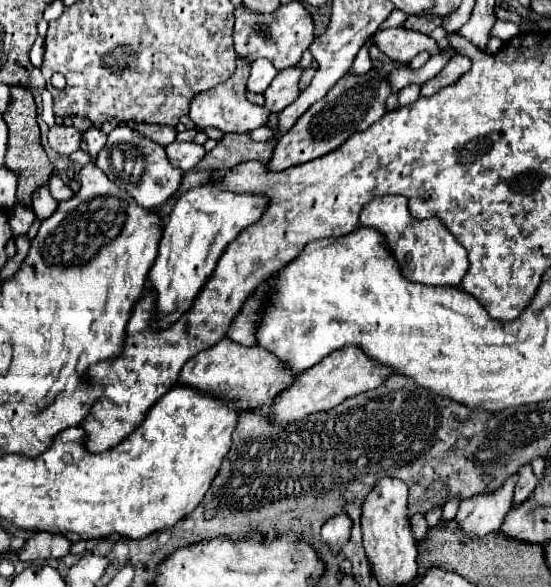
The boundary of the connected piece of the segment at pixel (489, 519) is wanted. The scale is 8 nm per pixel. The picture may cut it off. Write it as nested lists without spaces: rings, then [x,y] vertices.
[[[508,478],[502,488],[492,494],[480,494],[466,502],[460,502],[460,508],[454,516],[462,532],[470,538],[486,536],[500,528],[504,516],[512,506],[512,492],[514,492],[514,478]]]

